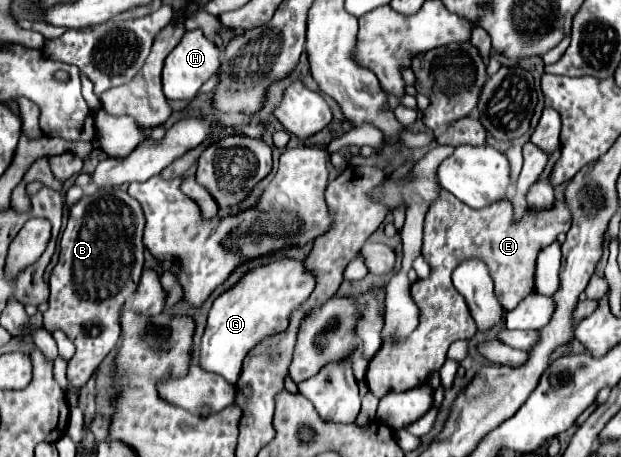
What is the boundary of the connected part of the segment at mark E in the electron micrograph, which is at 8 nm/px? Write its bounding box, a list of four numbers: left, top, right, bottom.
[365,190,571,398]

